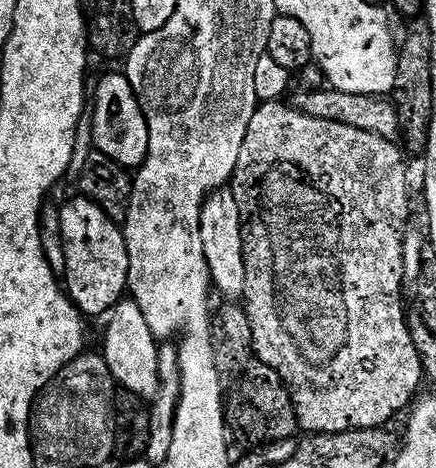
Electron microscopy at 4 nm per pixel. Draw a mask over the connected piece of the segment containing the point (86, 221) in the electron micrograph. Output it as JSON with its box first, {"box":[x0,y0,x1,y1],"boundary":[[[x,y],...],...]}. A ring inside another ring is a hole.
{"box":[61,197,130,319],"boundary":[[[87,197],[75,198],[61,206],[66,260],[64,288],[81,313],[93,319],[101,313],[109,314],[123,300],[130,284],[130,256],[123,226]]]}

